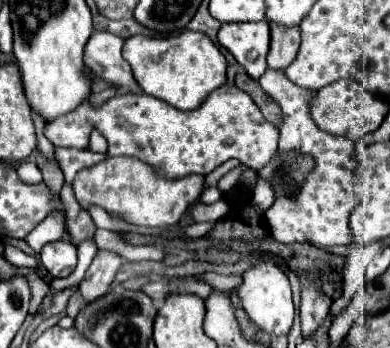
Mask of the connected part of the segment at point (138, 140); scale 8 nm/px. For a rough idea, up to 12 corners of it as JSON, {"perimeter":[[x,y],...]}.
{"perimeter":[[235,86],[195,110],[117,94],[45,122],[55,146],[135,156],[163,178],[237,158],[259,170],[279,130]]}

